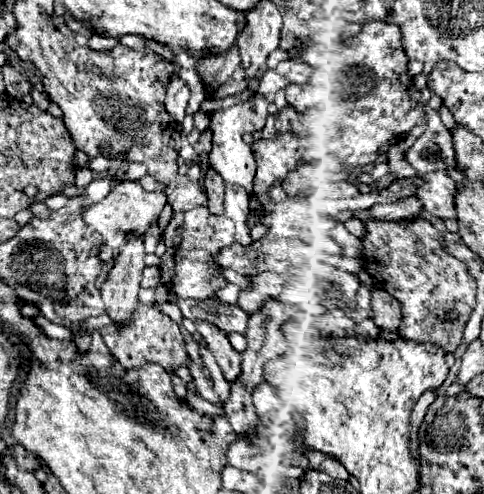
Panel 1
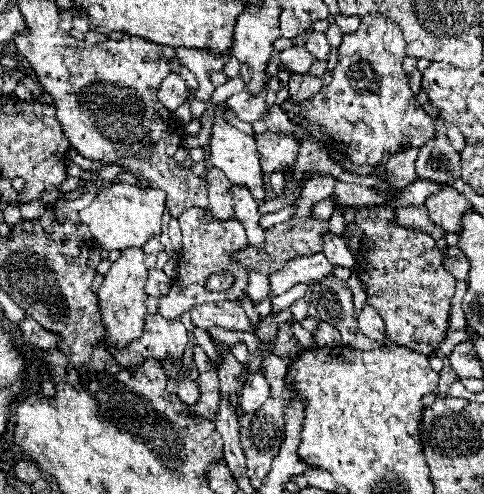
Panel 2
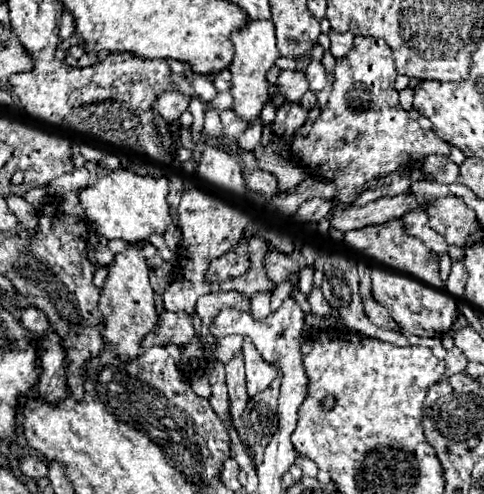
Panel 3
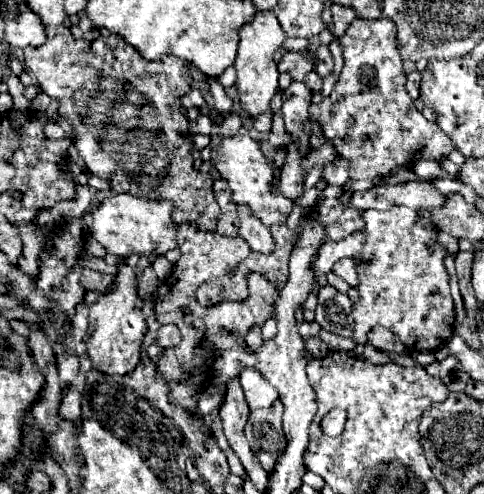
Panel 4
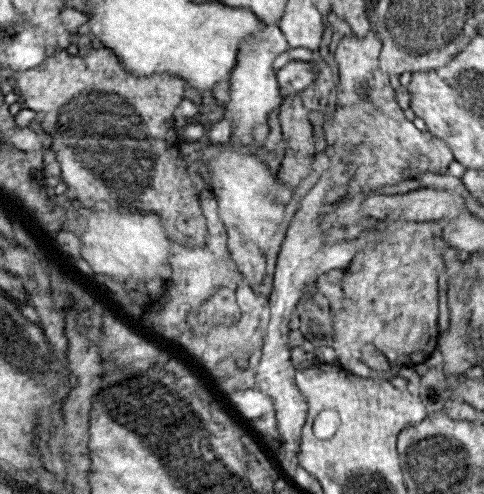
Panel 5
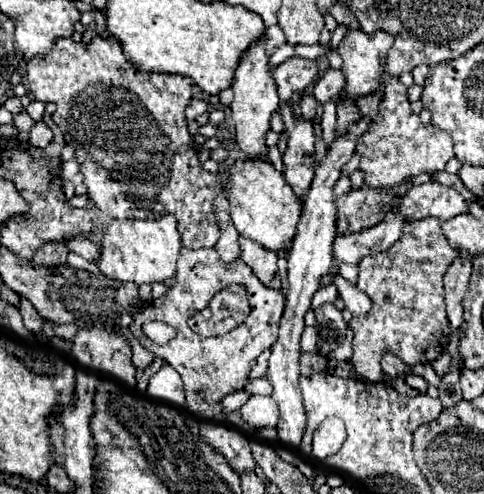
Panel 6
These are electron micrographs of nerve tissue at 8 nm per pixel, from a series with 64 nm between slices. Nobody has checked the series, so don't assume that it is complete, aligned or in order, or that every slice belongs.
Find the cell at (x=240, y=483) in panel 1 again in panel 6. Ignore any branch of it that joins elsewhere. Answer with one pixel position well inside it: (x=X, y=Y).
(x=254, y=491)

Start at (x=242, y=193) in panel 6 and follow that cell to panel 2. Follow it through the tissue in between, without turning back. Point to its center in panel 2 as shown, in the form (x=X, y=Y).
(x=236, y=154)

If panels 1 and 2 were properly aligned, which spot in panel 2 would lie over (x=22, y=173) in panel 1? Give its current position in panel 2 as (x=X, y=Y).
(x=7, y=162)

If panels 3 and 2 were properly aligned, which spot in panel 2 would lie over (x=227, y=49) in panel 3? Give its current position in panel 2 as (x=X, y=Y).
(x=231, y=40)

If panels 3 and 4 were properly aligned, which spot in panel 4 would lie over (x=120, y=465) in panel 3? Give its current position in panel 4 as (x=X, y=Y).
(x=112, y=474)

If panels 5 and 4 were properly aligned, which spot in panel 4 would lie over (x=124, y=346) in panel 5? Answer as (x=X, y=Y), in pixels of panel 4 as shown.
(x=104, y=359)

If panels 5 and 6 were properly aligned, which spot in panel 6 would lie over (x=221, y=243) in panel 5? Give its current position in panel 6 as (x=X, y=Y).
(x=230, y=240)

